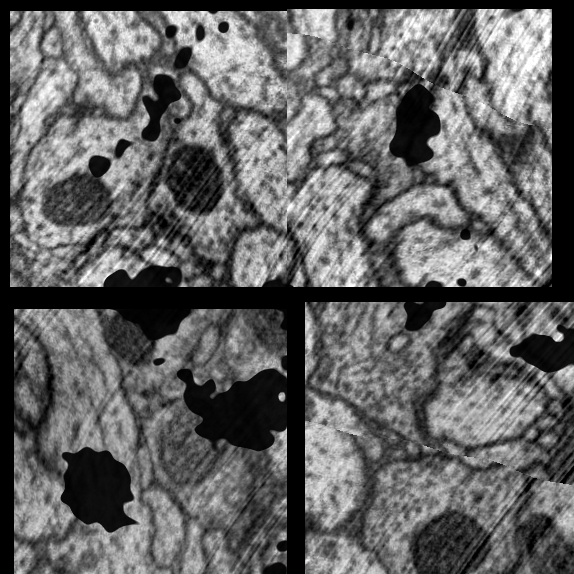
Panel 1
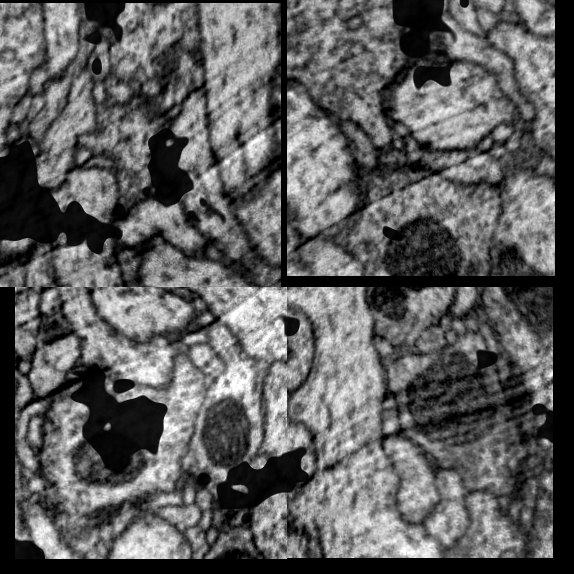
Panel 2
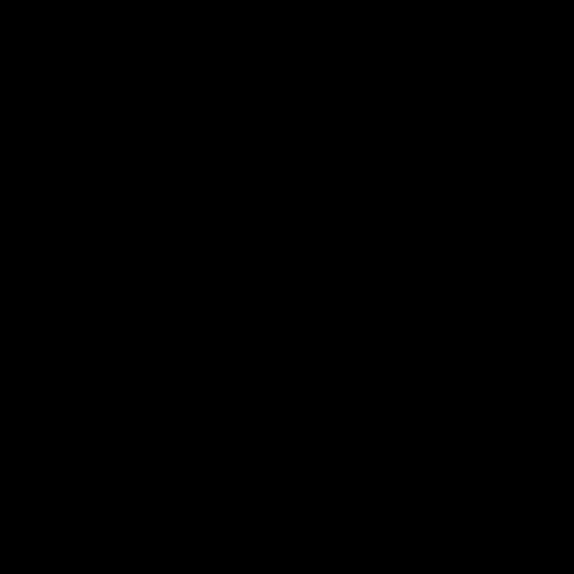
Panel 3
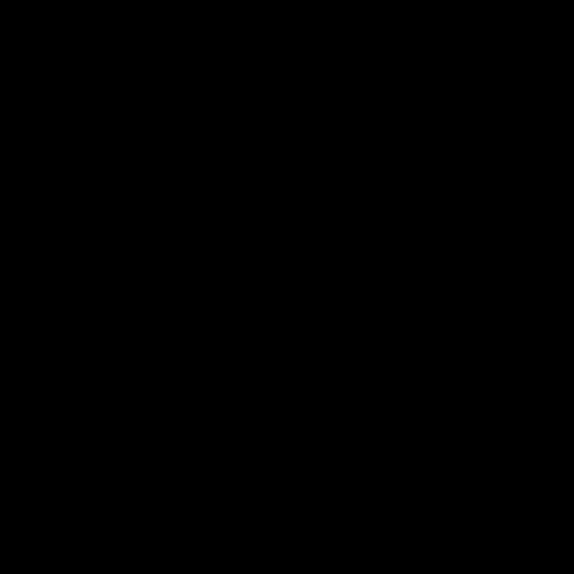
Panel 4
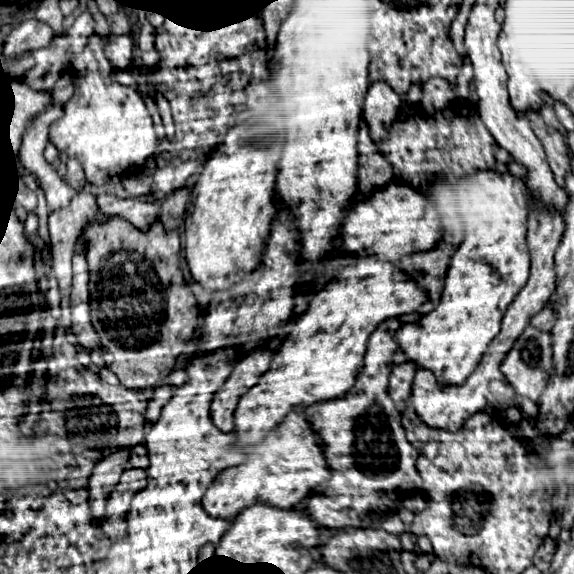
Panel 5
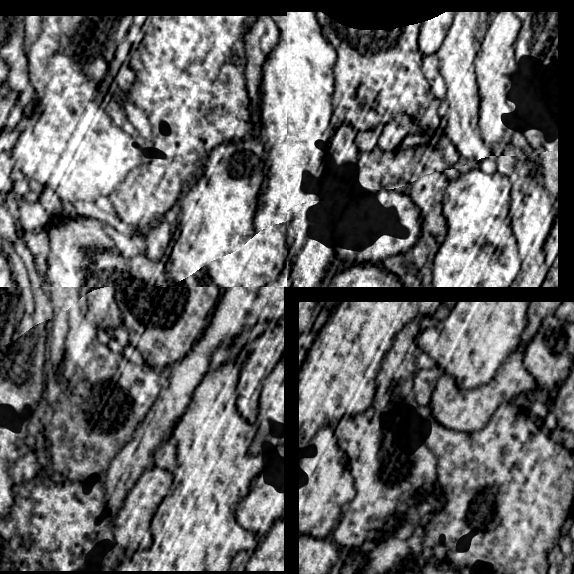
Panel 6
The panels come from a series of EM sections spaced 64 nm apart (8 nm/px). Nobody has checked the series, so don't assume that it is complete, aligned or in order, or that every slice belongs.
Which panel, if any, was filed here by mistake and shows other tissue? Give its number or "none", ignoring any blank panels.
none

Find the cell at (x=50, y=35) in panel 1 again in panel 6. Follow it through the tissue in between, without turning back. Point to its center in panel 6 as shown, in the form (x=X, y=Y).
(x=569, y=310)

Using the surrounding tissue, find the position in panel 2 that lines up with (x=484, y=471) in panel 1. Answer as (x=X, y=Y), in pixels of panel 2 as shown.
(x=458, y=181)

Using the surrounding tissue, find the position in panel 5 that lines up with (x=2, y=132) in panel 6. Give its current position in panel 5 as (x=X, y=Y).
(x=34, y=106)

